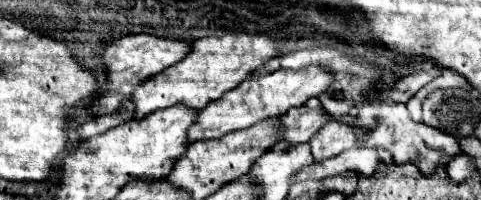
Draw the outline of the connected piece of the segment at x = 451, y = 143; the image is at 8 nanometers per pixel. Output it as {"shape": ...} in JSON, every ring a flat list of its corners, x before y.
{"shape":[[370,103,370,105,358,105,354,107,354,121,348,121,358,127,366,127,372,131,368,139,368,147,382,147,392,153,396,163,412,163,420,169,420,173,434,173,444,159,452,159,454,155,462,153,460,141,452,135,446,135,434,127,416,123,410,119,406,105,402,103]]}

